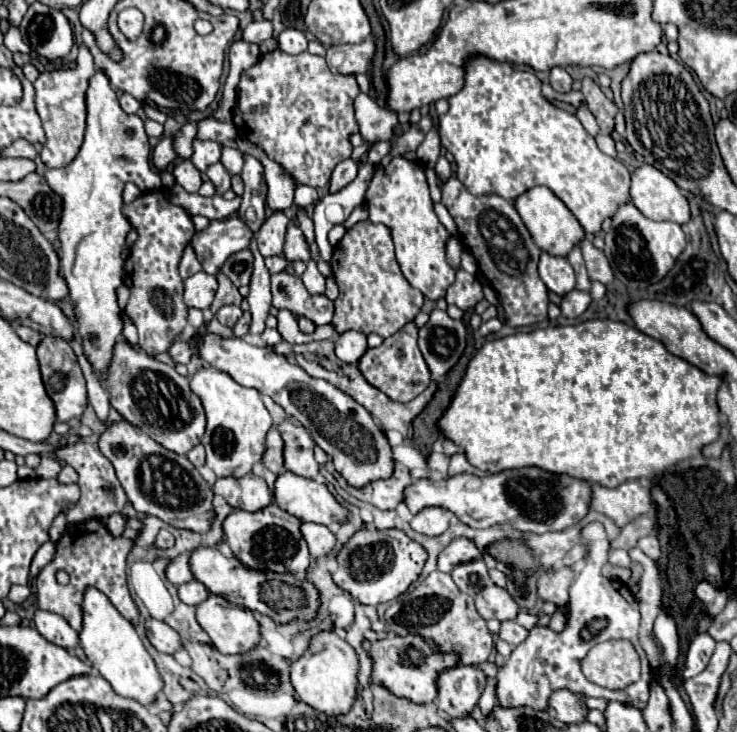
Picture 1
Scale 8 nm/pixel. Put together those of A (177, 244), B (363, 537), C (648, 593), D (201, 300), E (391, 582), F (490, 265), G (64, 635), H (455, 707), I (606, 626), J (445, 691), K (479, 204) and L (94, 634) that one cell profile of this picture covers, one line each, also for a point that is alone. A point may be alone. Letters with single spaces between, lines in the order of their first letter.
A
B E
C
D
F K
G
H J
I
L

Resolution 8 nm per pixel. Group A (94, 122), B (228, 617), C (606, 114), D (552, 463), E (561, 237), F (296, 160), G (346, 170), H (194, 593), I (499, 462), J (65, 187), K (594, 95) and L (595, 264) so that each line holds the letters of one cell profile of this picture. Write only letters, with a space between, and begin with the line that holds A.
A J
B
C K
D I
E
F
G
H
L

